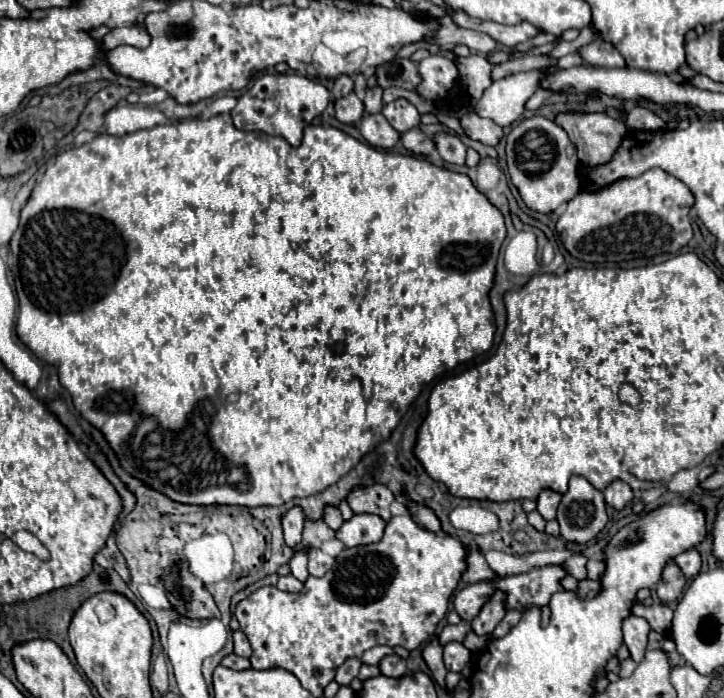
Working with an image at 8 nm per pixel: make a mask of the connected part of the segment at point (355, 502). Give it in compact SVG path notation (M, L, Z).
M372 485L368 489L354 489L348 497L348 503L354 513L370 513L370 515L382 515L384 521L388 521L392 515L388 511L390 503L394 501L394 495L384 485Z

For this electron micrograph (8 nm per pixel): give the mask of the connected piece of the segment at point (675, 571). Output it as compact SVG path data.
M670 561L662 571L662 579L656 585L656 593L658 593L660 601L670 603L682 595L684 585L686 585L686 579L684 579L680 567L674 561Z

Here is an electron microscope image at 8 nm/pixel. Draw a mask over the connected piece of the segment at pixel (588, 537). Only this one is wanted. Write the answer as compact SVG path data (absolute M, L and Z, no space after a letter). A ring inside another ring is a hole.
M572 477L570 479L570 489L566 491L566 495L562 495L560 507L558 507L558 523L560 523L560 535L570 541L570 543L578 543L578 545L586 545L588 541L592 541L608 523L608 515L606 515L606 503L602 497L602 491L598 491L596 487L592 487L584 477Z

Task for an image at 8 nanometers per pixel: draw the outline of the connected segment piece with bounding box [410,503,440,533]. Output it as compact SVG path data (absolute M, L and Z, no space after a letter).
M410 503L410 509L412 509L412 513L422 521L422 525L424 525L428 531L440 533L440 523L438 523L438 519L436 519L436 515L434 515L432 509L422 507L422 505L416 505L416 503Z

